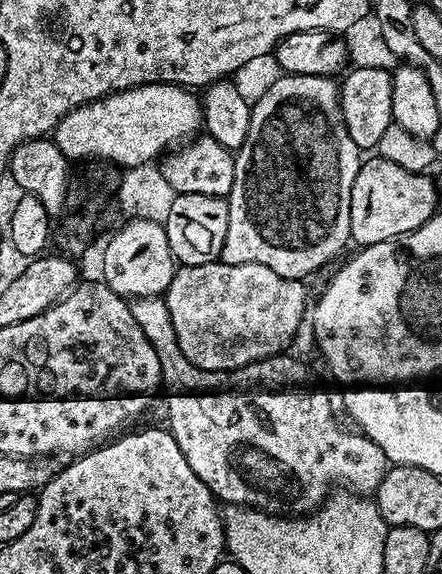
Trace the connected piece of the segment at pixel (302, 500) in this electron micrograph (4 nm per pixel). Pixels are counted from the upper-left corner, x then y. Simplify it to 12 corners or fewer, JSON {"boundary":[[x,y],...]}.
{"boundary":[[163,297],[130,302],[169,432],[228,506],[315,512],[378,489],[305,362],[185,359]]}

